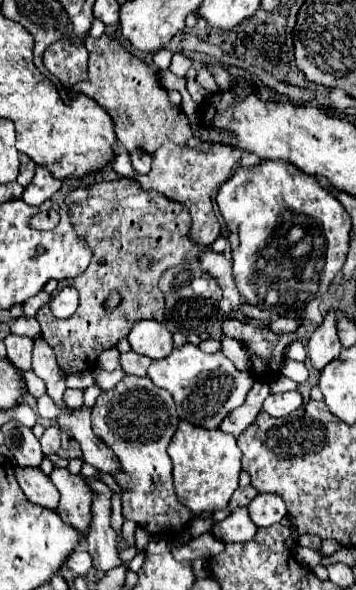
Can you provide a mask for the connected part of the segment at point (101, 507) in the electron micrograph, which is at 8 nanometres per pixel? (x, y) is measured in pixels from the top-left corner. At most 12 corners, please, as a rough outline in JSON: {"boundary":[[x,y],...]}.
{"boundary":[[98,478],[92,490],[92,522],[86,548],[94,568],[120,564],[112,528],[112,490]]}

